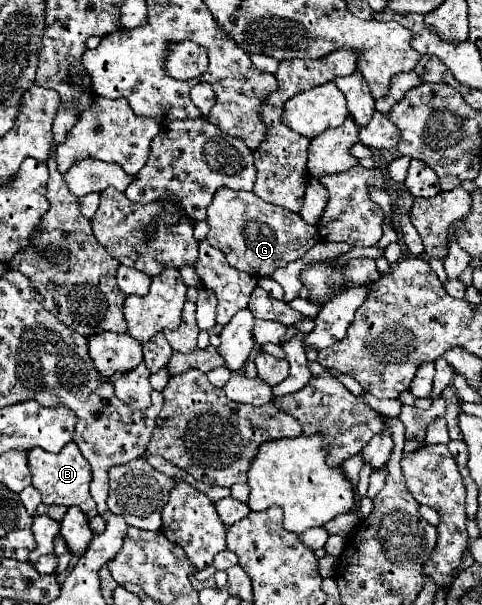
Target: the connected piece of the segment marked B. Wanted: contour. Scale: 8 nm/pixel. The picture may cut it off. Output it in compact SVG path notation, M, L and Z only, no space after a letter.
M75 442L63 446L61 452L51 454L43 448L29 450L29 470L33 476L33 486L41 492L43 504L65 504L65 506L79 506L87 518L97 516L95 500L89 496L89 462L81 456L81 450Z

